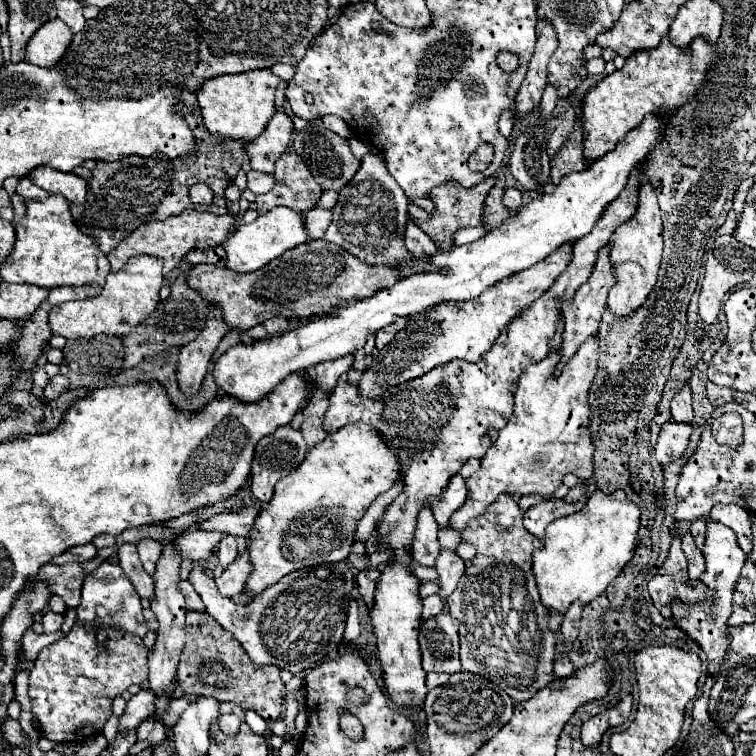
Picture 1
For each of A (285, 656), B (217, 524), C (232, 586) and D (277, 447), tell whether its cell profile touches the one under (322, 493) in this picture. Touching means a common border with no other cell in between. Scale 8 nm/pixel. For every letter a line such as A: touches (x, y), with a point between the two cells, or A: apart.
A: touches (298, 570)
B: touches (253, 523)
C: touches (251, 570)
D: touches (286, 475)

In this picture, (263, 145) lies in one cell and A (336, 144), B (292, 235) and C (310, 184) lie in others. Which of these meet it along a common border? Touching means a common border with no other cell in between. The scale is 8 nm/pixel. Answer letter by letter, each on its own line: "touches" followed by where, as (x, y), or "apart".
A: touches (292, 139)
B: apart
C: touches (277, 158)

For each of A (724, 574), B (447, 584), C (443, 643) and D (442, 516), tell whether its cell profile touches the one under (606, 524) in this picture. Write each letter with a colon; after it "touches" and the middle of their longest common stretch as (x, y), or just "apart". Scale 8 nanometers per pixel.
A: apart
B: apart
C: apart
D: apart

